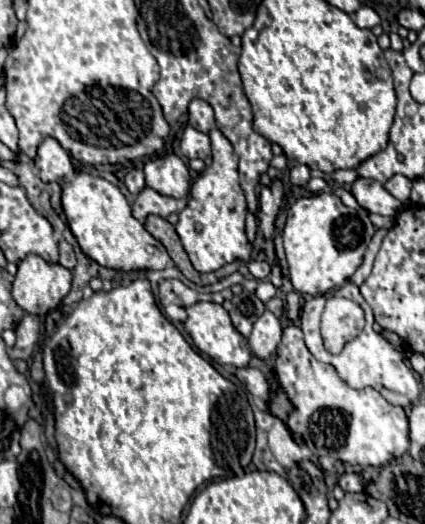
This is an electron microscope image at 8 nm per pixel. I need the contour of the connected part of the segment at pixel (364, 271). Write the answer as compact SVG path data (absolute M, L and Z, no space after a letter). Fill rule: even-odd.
M378 229L374 234L369 246L367 247L366 253L364 255L363 263L356 270L355 274L349 279L353 284L360 286L369 276L372 270L373 262L375 256L380 248L380 243L386 236L388 230ZM383 233L383 234L382 234Z

